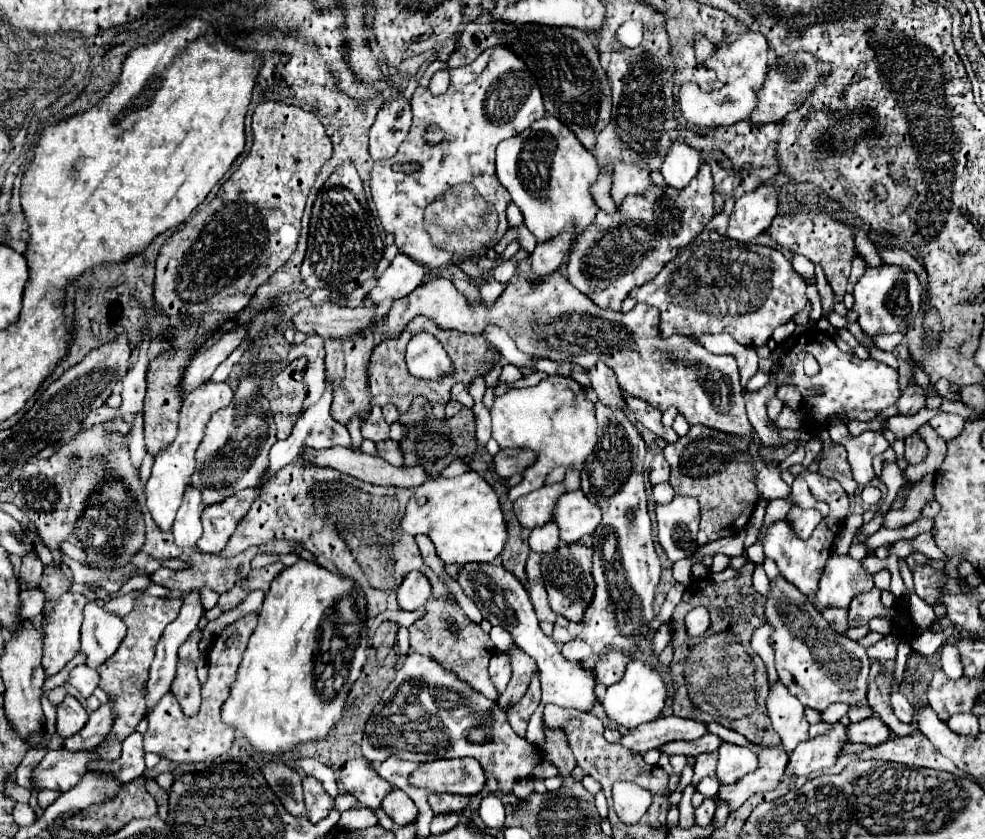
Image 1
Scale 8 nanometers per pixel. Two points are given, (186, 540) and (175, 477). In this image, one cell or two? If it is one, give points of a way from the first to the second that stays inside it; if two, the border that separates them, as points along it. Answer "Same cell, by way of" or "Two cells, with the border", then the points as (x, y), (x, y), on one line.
Two cells, with the border (173, 531), (173, 523), (177, 511), (180, 509), (184, 492), (191, 483)

